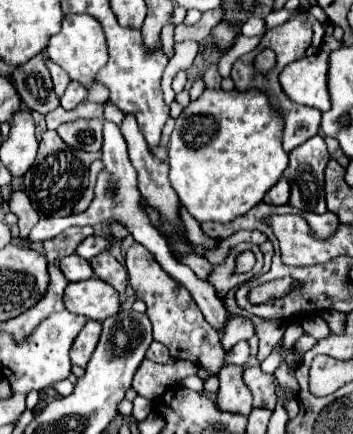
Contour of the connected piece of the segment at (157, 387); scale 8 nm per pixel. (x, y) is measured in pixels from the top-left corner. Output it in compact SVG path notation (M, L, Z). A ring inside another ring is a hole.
M144 359L134 375L132 387L138 391L138 395L152 401L152 399L164 395L168 389L172 389L180 379L184 379L188 375L196 375L196 371L198 371L198 367L194 363L180 361L180 359L174 359L166 365Z

